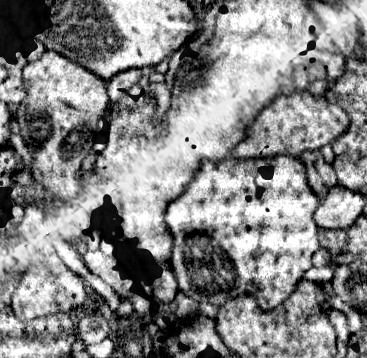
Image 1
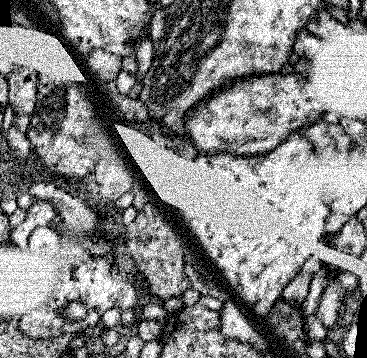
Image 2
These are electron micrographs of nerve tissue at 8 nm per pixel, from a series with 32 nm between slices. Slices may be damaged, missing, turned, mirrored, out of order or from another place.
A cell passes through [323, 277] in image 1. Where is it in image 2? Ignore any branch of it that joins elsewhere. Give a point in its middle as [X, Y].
[297, 290]

